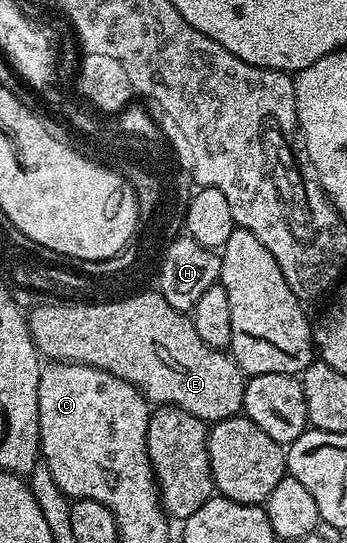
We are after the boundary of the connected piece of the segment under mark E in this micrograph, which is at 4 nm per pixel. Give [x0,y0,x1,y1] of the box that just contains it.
[26,297,244,423]

